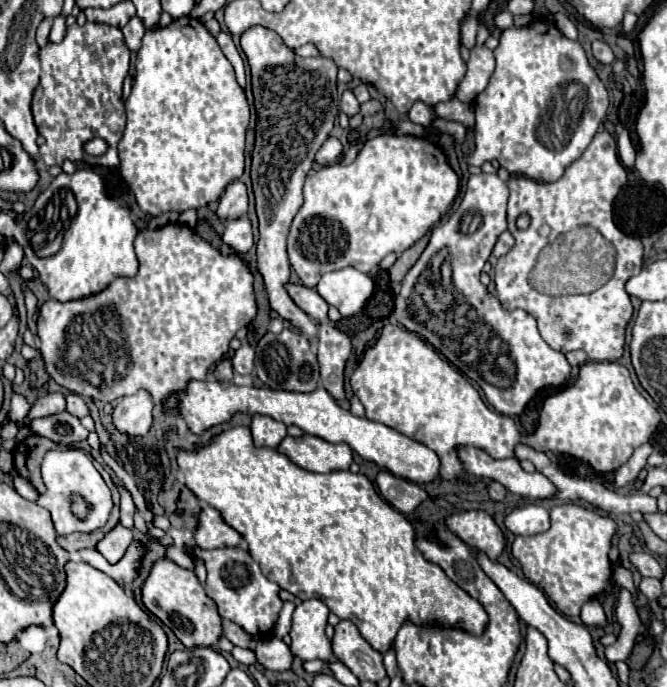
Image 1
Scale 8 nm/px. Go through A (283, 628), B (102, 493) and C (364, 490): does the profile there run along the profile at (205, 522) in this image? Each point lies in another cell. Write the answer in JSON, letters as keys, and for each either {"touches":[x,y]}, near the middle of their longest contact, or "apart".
{"A":"apart","B":"apart","C":{"touches":[224,520]}}

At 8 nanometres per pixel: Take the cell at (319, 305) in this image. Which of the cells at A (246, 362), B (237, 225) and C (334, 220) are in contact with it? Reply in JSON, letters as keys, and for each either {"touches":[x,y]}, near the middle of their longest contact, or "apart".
{"A":"apart","B":"apart","C":{"touches":[307,286]}}

